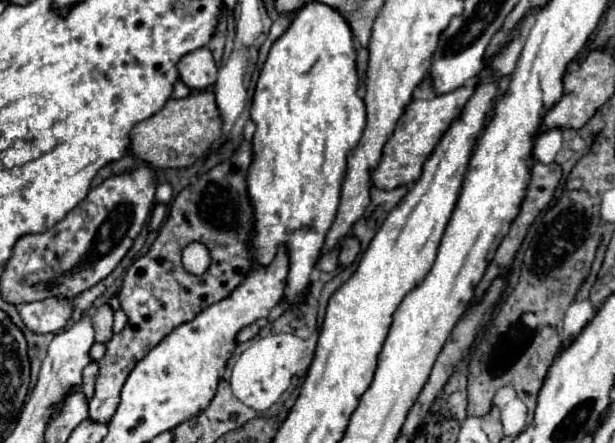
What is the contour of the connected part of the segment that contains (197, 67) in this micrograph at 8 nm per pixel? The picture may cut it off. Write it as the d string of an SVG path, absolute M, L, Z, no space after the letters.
M208 47L196 49L184 55L178 63L180 81L186 83L190 89L206 89L216 81L216 63Z

